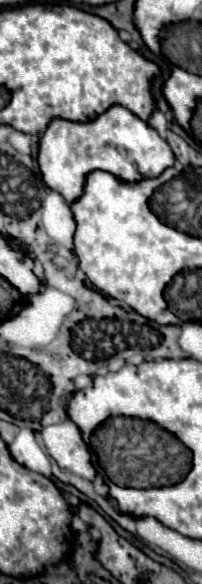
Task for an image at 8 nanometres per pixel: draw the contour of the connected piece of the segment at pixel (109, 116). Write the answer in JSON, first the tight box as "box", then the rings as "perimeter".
{"box":[38,106,174,204],"perimeter":[[[110,106],[90,122],[52,120],[40,138],[38,164],[44,182],[72,204],[82,196],[86,176],[94,170],[106,170],[124,182],[138,182],[158,178],[166,168],[174,166],[174,154],[148,122],[124,106]]]}

